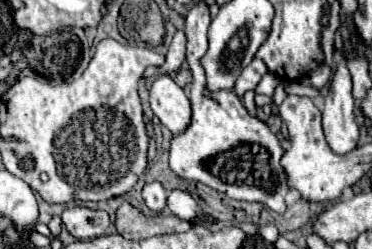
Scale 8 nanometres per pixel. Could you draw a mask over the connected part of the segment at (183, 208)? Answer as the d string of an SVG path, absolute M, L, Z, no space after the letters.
M181 189L169 191L167 207L173 215L177 215L179 219L185 219L185 221L191 221L197 213L197 201L191 197L191 193L181 191Z

